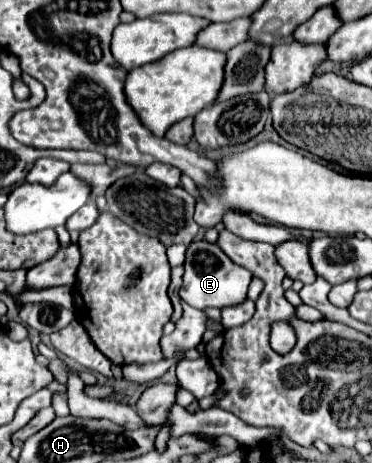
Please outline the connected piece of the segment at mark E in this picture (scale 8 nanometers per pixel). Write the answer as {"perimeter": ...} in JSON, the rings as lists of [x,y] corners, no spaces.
{"perimeter":[[[203,239],[201,241],[193,241],[187,247],[183,267],[185,267],[185,275],[183,275],[181,299],[187,301],[195,309],[205,309],[205,307],[219,307],[219,309],[223,309],[223,307],[237,305],[237,303],[245,301],[249,283],[253,279],[253,275],[245,267],[233,263],[223,253],[223,249],[219,249],[219,245],[207,243]]]}

